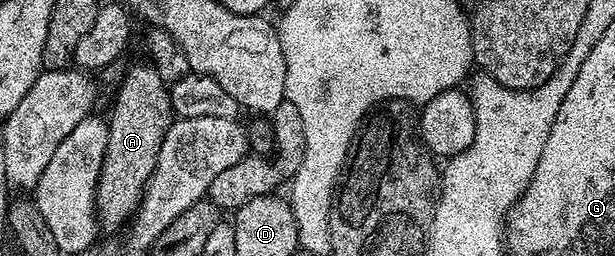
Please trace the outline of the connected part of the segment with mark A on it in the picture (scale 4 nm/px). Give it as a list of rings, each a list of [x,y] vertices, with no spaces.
[[[146,63],[135,64],[124,74],[107,120],[107,145],[95,191],[95,215],[100,225],[111,232],[119,227],[120,231],[138,210],[173,119],[168,81],[154,63]]]

